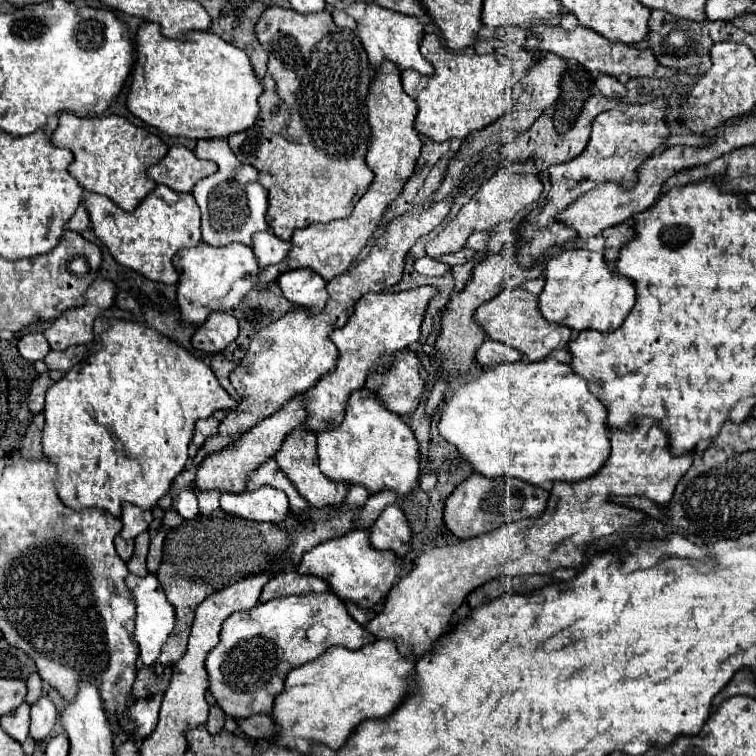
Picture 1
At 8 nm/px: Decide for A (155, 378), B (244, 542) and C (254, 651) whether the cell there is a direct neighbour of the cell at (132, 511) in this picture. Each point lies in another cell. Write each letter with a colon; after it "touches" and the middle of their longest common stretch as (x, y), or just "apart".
A: touches (134, 504)
B: apart
C: apart

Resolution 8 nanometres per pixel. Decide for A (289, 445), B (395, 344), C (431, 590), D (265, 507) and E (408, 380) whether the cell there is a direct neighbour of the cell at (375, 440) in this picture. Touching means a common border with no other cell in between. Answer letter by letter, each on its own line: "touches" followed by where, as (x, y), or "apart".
A: touches (321, 470)
B: touches (344, 412)
C: apart
D: apart
E: touches (381, 403)

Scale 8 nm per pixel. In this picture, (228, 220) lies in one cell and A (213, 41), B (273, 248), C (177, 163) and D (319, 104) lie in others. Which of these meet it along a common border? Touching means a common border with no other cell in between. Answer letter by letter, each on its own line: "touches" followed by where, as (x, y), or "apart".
A: touches (212, 139)
B: touches (256, 233)
C: touches (208, 175)
D: touches (258, 179)

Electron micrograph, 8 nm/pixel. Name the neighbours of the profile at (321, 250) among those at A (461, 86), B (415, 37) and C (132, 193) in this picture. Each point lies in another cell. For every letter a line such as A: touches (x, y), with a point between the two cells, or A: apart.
A: touches (414, 100)
B: touches (393, 65)
C: apart

